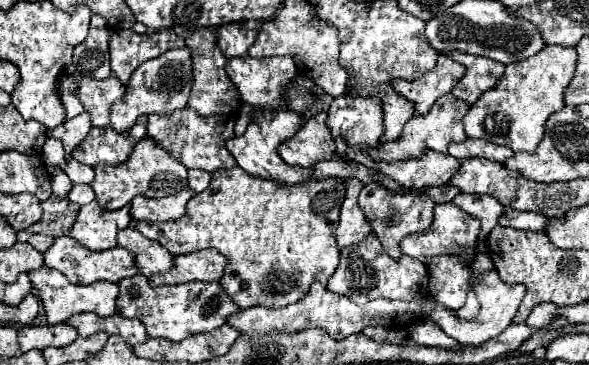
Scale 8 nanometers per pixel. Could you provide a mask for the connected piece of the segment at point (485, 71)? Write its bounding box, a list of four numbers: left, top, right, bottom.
[449,52,505,104]

